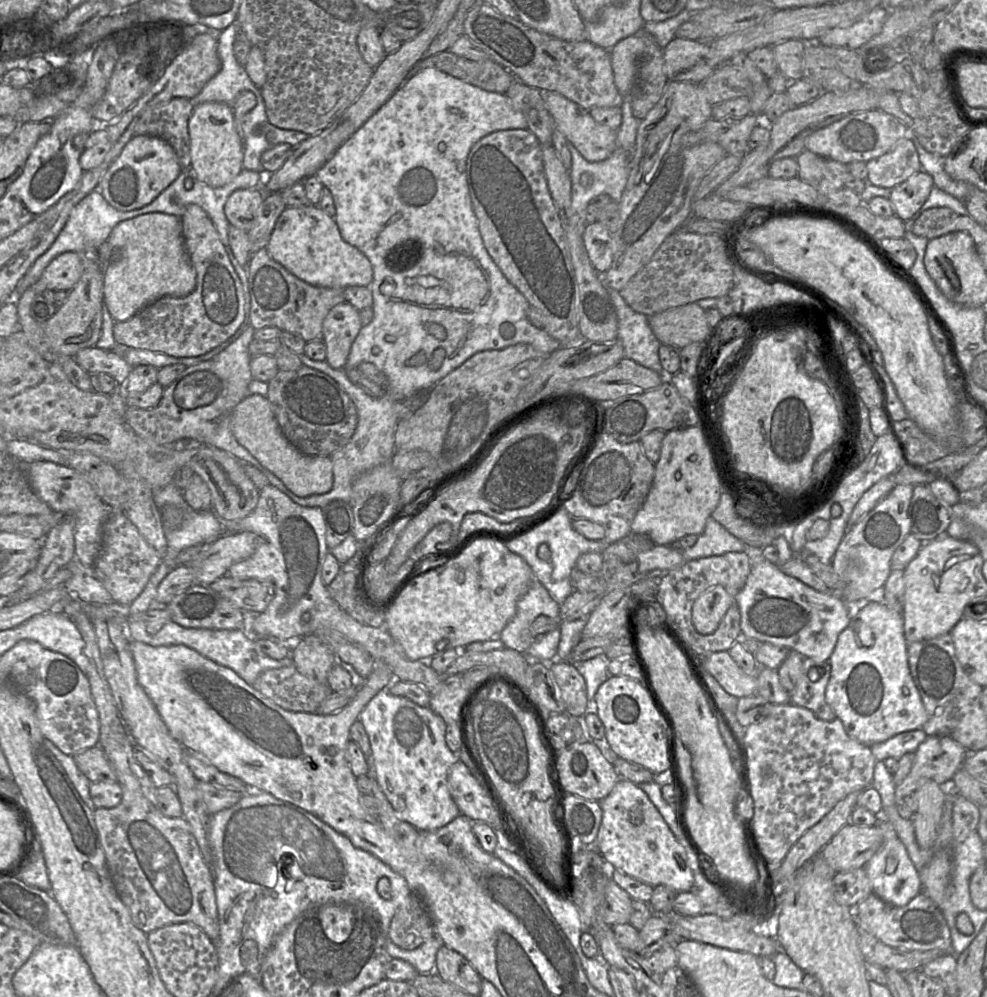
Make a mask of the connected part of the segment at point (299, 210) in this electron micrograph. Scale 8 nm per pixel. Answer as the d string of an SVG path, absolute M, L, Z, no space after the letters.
M317 205L286 207L276 221L266 248L276 262L313 286L344 289L369 286L373 279L368 258L342 238L334 218Z

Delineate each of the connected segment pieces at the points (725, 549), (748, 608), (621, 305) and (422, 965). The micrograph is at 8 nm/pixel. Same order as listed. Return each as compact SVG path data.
M710 516L696 544L682 552L686 560L693 560L747 550L748 547L741 540Z
M754 555L750 574L735 601L741 615L742 637L785 646L822 662L828 662L839 634L850 623L850 611L840 595L817 591L782 572L776 563Z
M604 285L615 307L618 318L617 340L624 348L625 357L649 368L665 379L667 376L659 359L661 343L651 330L649 317L633 310L620 292Z
M434 935L413 950L404 950L387 938L385 949L391 958L408 962L419 974L433 974L436 954L442 945L441 939Z

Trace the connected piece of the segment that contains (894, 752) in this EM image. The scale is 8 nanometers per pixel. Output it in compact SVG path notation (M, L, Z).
M922 729L906 731L873 744L870 748L877 761L884 761L889 757L899 760L906 753L915 753L927 736Z

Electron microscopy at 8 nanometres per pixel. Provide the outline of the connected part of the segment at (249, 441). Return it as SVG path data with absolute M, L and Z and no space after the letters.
M252 394L242 400L231 412L231 429L238 443L296 496L308 497L331 490L333 469L330 457L305 455L292 445L282 433L267 397Z

